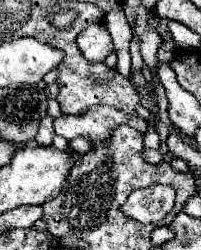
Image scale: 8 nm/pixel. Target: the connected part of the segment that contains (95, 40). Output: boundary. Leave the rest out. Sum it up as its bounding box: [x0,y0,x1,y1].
[77,23,113,63]

